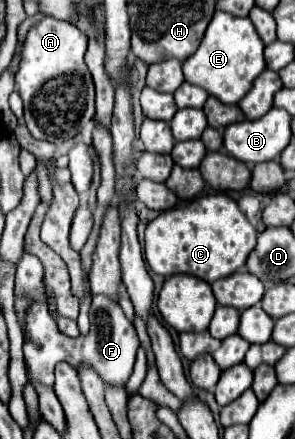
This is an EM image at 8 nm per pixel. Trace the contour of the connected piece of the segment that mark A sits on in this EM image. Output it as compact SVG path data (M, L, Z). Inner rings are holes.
M44 18L28 30L16 90L24 100L24 118L38 140L66 140L76 136L94 116L94 82L84 64L88 38L70 22ZM64 100L64 104L60 104Z

